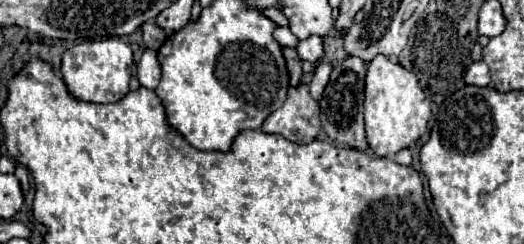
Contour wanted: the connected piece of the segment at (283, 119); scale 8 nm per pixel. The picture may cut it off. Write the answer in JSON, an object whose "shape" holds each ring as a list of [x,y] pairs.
{"shape":[[[298,85],[288,89],[288,99],[284,105],[268,115],[262,125],[264,133],[278,133],[284,139],[306,145],[314,141],[320,133],[320,107],[310,97],[308,85]]]}

